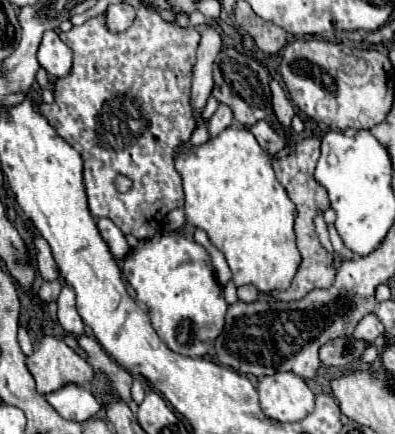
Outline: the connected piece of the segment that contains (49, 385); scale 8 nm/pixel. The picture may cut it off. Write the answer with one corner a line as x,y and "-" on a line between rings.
42,336
38,340
34,354
26,358
26,366
40,394
56,392
68,384
86,386
94,380
92,366
64,340
54,336

